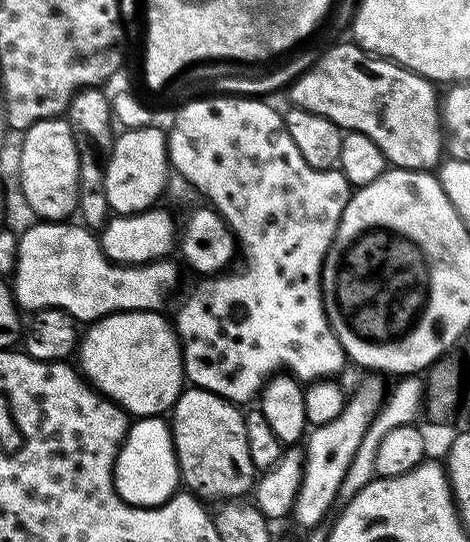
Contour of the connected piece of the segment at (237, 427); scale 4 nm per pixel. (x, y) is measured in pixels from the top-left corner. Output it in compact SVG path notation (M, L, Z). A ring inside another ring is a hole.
M191 386L185 388L176 400L170 426L181 482L198 499L242 499L253 490L256 470L248 449L245 414L237 404L208 390Z

